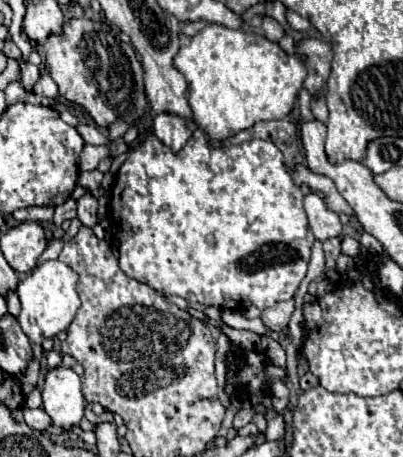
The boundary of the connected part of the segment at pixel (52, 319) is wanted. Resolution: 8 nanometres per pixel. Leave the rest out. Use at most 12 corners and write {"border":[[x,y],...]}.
{"border":[[60,260],[18,282],[18,322],[42,344],[80,308],[78,274]]}

